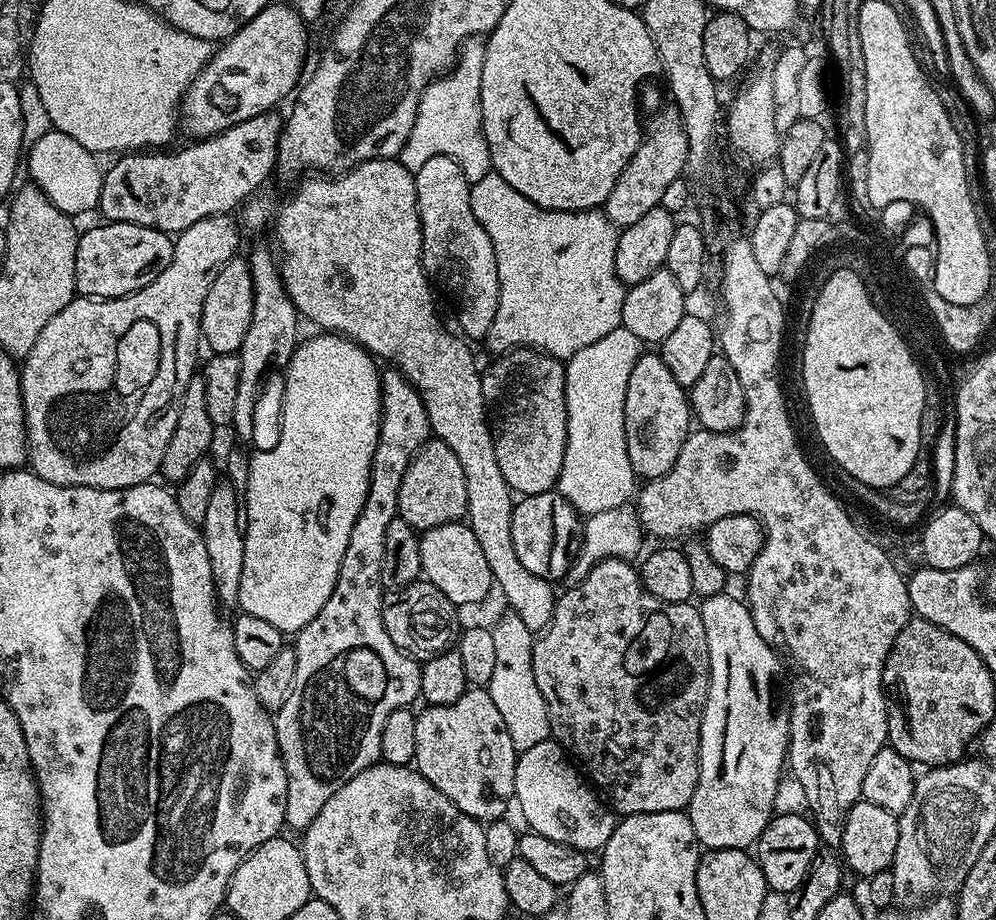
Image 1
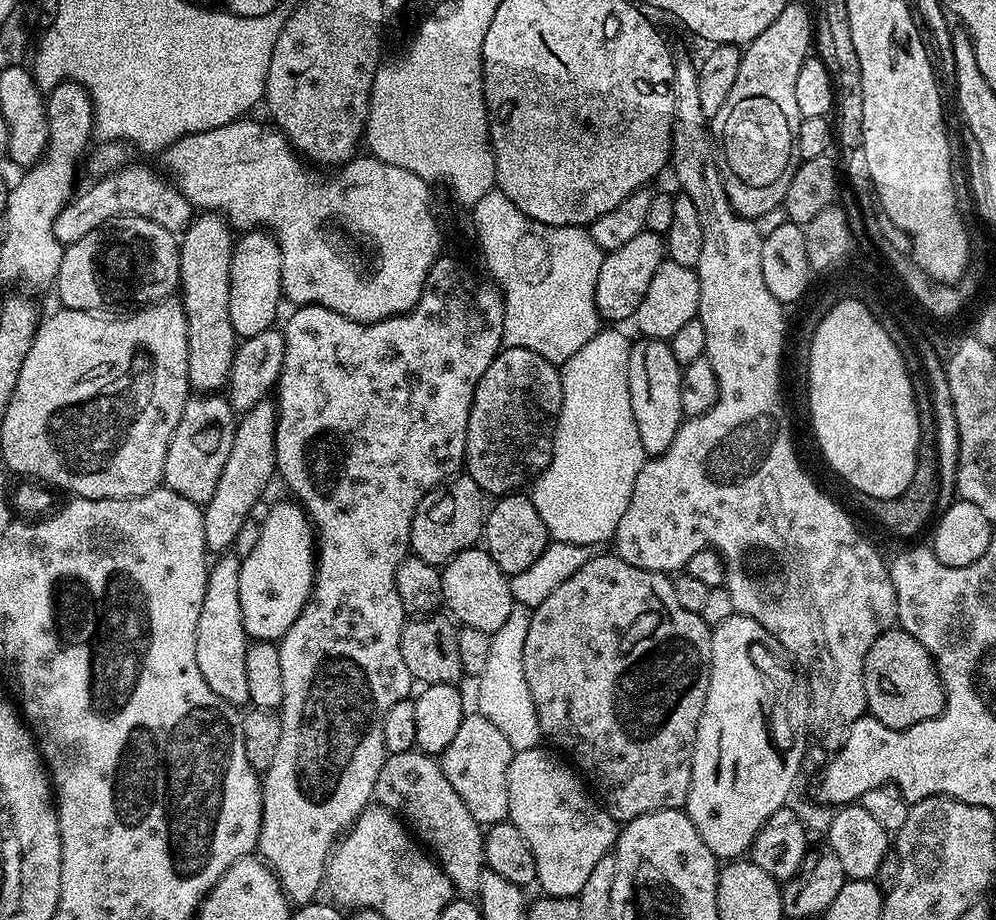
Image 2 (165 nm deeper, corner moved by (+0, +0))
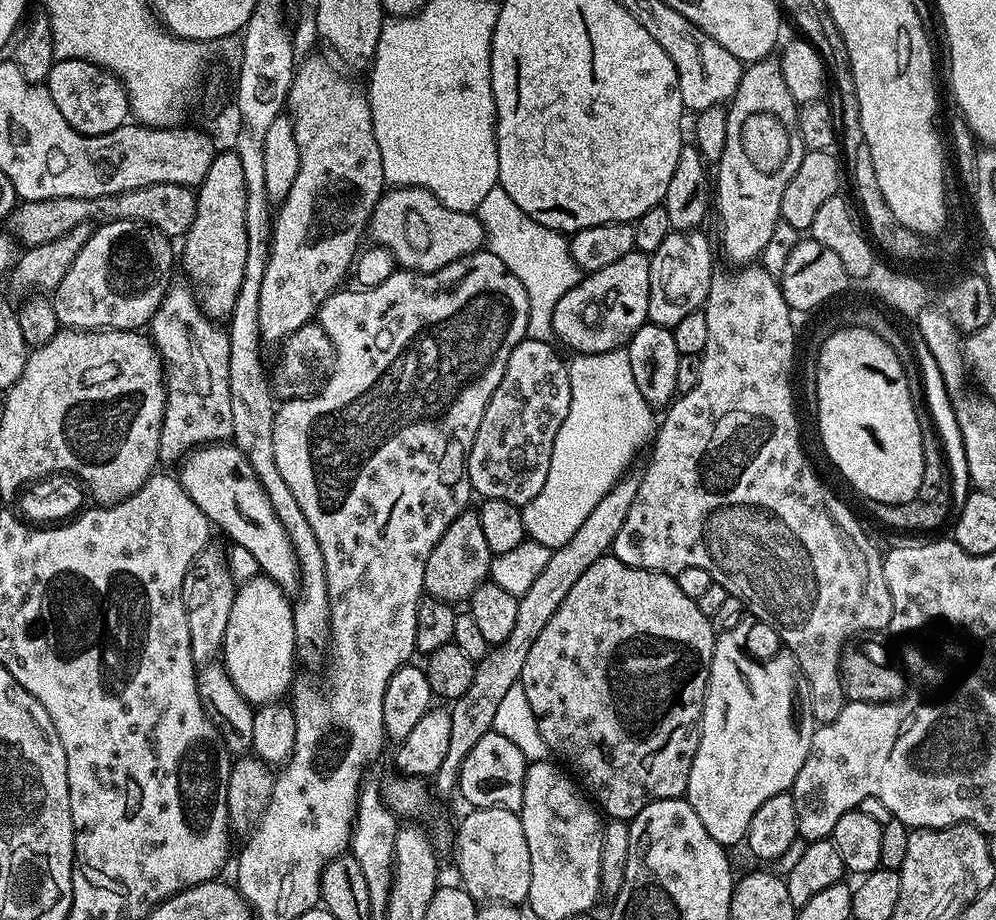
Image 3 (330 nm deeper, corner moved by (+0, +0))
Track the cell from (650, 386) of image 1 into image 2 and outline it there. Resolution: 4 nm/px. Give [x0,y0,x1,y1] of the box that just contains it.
[628,338,686,457]

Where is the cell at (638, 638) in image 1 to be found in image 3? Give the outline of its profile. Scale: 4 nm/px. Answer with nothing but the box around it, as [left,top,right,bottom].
[519,554,717,822]

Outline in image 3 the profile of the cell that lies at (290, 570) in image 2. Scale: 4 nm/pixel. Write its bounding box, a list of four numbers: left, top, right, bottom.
[222,574,297,706]

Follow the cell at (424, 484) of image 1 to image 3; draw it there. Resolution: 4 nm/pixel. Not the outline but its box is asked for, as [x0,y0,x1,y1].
[425,511,492,606]

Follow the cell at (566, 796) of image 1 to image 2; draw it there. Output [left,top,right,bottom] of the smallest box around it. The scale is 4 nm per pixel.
[506,746,618,897]

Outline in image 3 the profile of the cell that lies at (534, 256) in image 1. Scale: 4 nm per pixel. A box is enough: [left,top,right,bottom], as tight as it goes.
[484,195,580,341]

